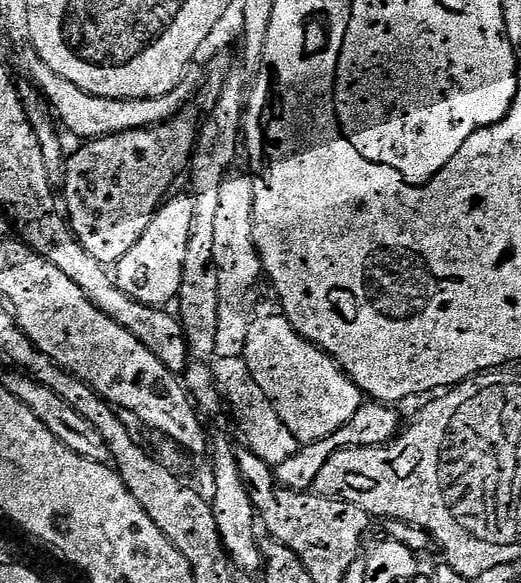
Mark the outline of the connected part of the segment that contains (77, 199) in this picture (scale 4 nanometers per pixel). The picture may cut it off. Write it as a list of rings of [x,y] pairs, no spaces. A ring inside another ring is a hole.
[[[188,106],[155,125],[91,139],[71,158],[69,155],[62,172],[64,214],[72,233],[94,263],[112,268],[138,242],[179,176],[189,167],[199,127],[200,115]],[[156,160],[176,160],[176,164],[160,168]],[[140,172],[148,172],[144,176],[148,184],[140,184]],[[160,172],[172,172],[172,176],[160,184],[156,180]]]

